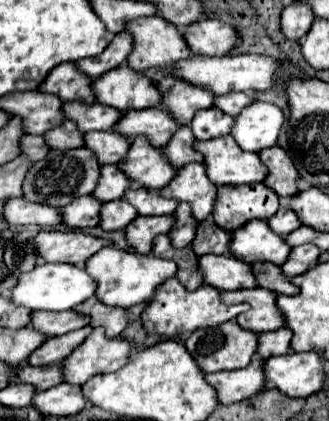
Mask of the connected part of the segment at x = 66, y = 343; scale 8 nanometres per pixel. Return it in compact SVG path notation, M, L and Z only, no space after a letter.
M84 326L80 330L72 330L72 332L62 334L62 336L46 338L44 344L32 352L32 356L28 358L28 364L30 366L48 366L48 364L62 362L78 344L82 344L82 340L90 332L92 332L92 328Z

